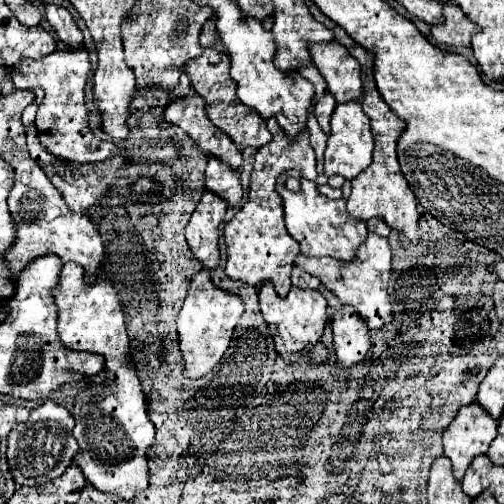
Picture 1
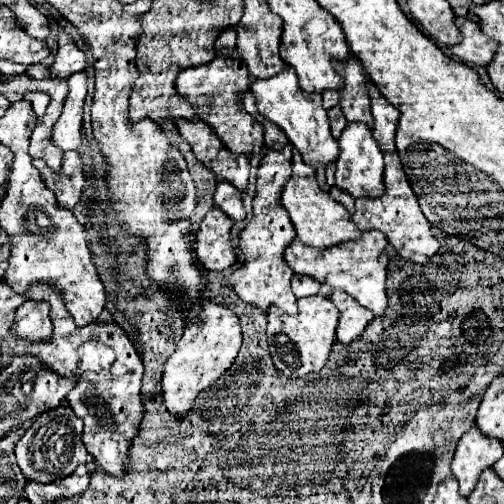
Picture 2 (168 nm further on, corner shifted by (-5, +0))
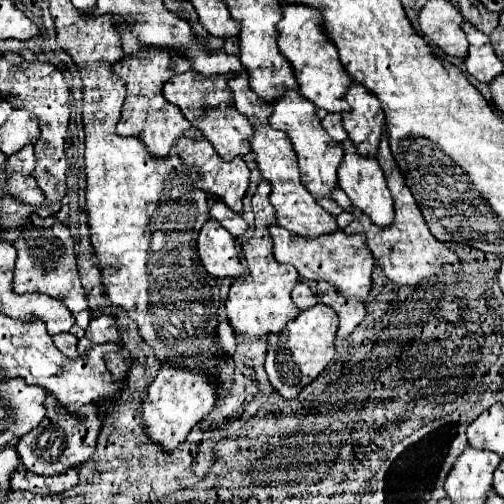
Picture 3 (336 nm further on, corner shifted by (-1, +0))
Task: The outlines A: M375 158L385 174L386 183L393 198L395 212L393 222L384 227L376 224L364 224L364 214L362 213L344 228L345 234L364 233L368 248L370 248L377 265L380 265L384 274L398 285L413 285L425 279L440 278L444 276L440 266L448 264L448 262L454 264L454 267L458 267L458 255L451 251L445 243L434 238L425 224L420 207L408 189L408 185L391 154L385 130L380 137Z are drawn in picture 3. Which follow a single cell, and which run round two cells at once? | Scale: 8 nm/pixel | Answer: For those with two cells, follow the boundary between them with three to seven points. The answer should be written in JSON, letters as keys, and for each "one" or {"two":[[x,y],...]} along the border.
{"A":"one"}

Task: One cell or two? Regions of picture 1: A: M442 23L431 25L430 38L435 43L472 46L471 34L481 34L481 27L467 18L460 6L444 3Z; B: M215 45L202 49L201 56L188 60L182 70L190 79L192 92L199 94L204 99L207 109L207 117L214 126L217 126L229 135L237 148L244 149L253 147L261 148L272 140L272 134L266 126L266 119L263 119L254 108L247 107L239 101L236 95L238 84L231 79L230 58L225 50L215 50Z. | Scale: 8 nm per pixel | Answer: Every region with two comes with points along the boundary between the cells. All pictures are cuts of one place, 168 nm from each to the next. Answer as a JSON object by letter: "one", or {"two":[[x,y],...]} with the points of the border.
{"A":"one","B":"one"}

